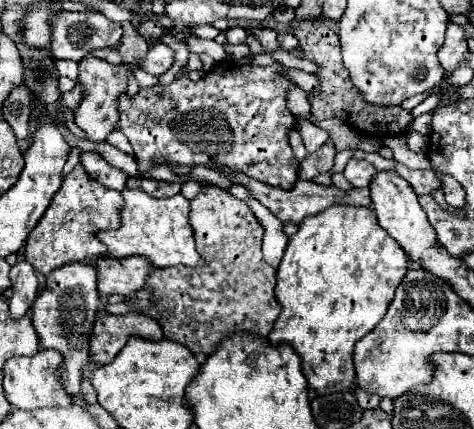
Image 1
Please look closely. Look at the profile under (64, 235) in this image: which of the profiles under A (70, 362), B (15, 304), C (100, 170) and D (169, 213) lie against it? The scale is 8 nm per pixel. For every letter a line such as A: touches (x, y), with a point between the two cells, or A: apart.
A: touches (72, 263)
B: touches (29, 263)
C: touches (96, 179)
D: touches (111, 229)

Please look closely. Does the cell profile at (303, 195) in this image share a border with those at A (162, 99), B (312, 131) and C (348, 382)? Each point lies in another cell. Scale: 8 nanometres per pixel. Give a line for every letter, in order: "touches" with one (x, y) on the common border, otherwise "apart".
A: touches (258, 179)
B: apart
C: touches (333, 205)

